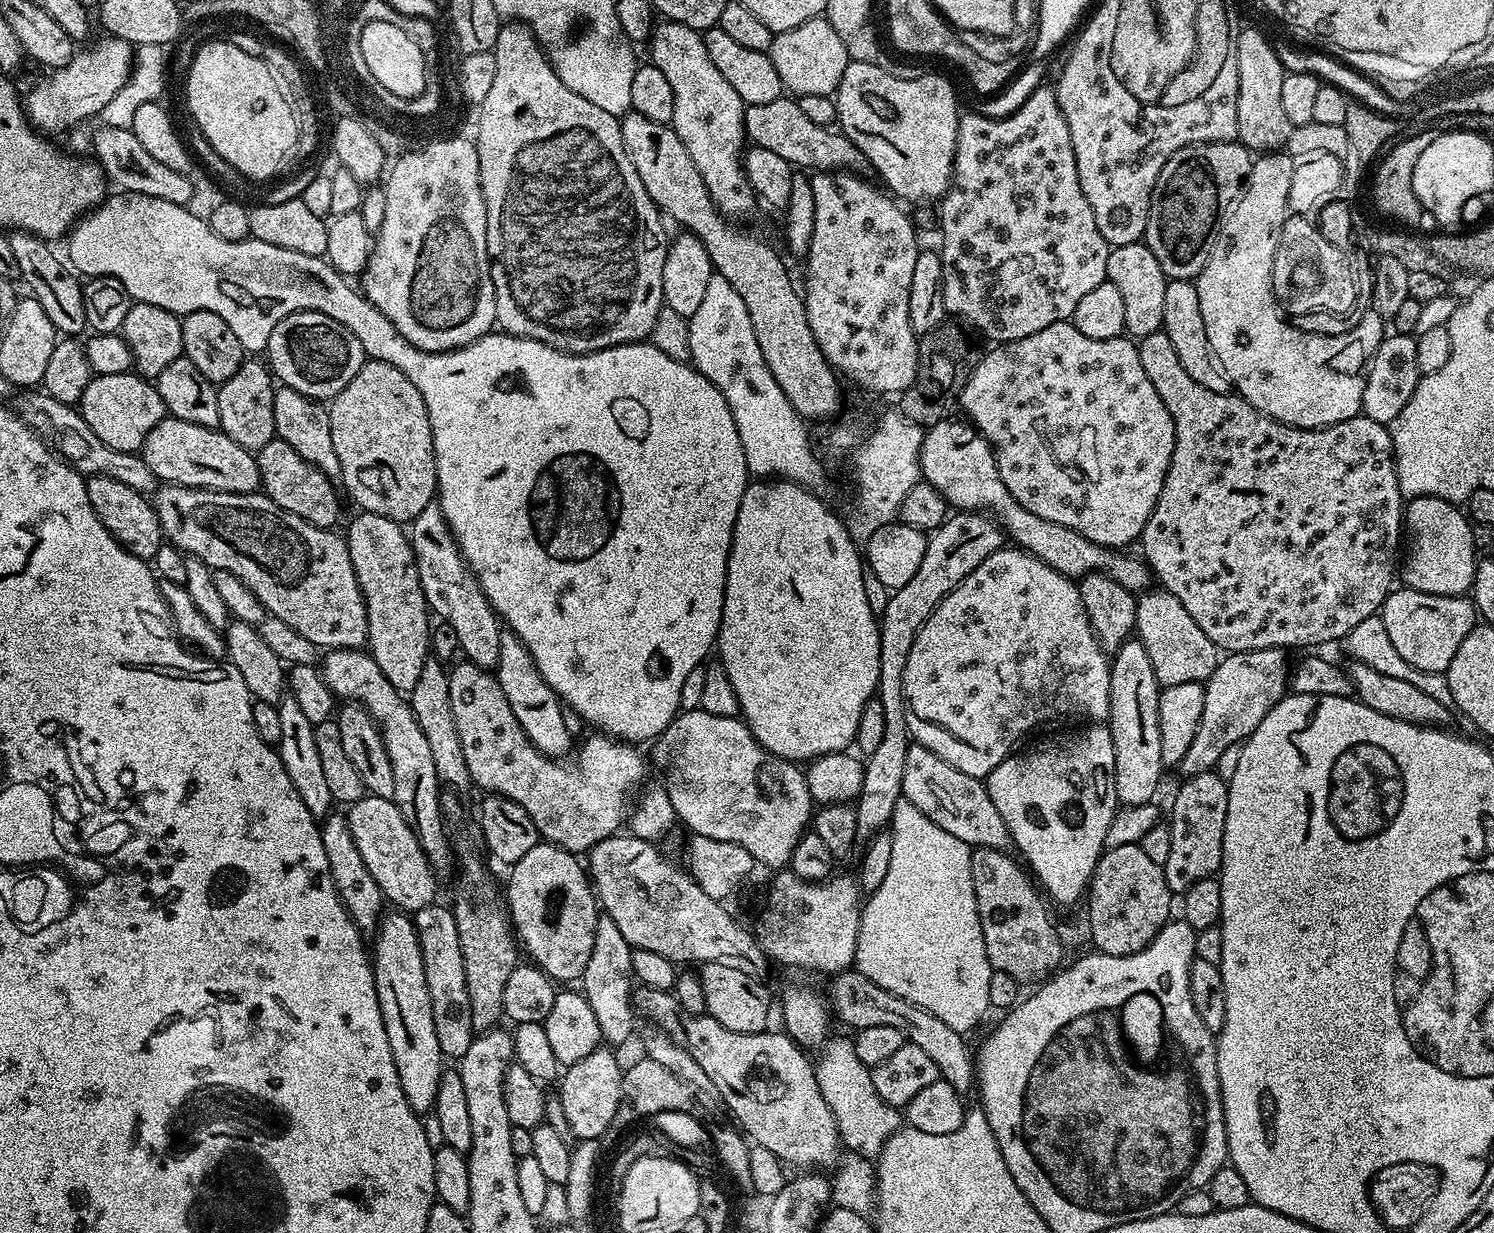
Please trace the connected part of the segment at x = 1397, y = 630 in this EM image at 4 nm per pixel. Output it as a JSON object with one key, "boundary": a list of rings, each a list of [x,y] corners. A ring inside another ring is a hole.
{"boundary":[[[1403,586],[1388,593],[1384,606],[1378,613],[1384,620],[1386,631],[1394,647],[1412,667],[1420,671],[1447,673],[1454,654],[1458,654],[1458,646],[1462,646],[1462,638],[1470,634],[1470,630],[1478,623],[1476,605],[1467,595],[1439,596],[1438,594],[1422,594],[1422,590],[1414,590]]]}

